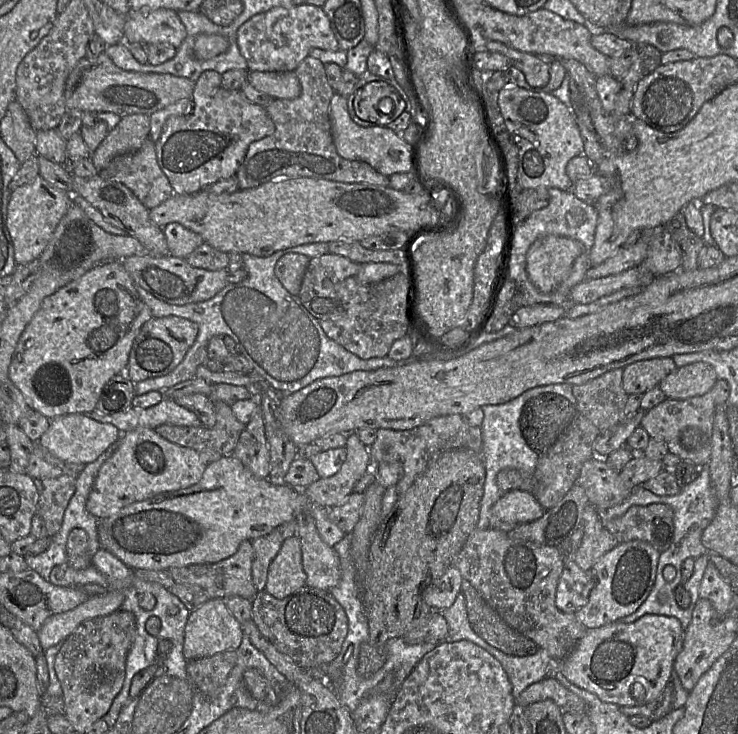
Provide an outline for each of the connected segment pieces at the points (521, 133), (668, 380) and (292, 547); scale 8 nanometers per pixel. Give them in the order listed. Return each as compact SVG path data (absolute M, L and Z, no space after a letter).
M505 86L498 94L498 105L513 142L518 148L518 177L523 189L538 187L572 189L574 182L566 173L568 162L584 155L584 143L574 113L550 93L533 92L519 86Z
M695 362L677 367L661 380L658 387L666 398L684 400L704 395L714 386L717 379L717 374L711 365Z
M299 538L285 539L269 566L264 590L277 599L283 599L305 587L306 578Z

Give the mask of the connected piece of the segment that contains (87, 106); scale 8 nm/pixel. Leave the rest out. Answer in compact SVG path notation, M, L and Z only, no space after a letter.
M104 52L95 60L82 58L75 68L69 74L65 85L65 102L66 108L77 108L82 112L111 112L119 115L121 118L131 114L151 115L170 104L182 99L191 99L195 82L184 77L178 77L171 74L157 73L138 73L125 71L117 67L111 58Z

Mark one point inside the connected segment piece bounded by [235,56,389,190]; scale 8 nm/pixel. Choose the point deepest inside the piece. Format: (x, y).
(302, 145)

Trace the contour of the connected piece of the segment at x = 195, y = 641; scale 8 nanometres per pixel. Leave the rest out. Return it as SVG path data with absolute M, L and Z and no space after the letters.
M210 599L189 614L183 641L183 656L187 661L236 650L242 641L241 623L228 610L224 599Z

